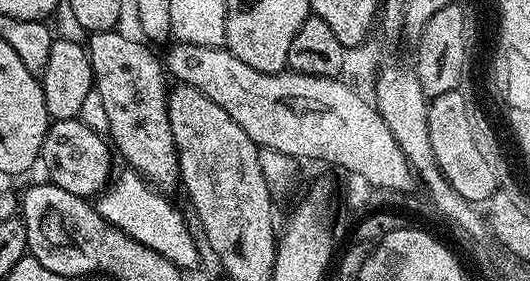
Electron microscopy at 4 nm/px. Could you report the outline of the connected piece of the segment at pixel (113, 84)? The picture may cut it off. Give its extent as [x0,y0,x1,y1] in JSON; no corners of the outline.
[85,30,180,194]

